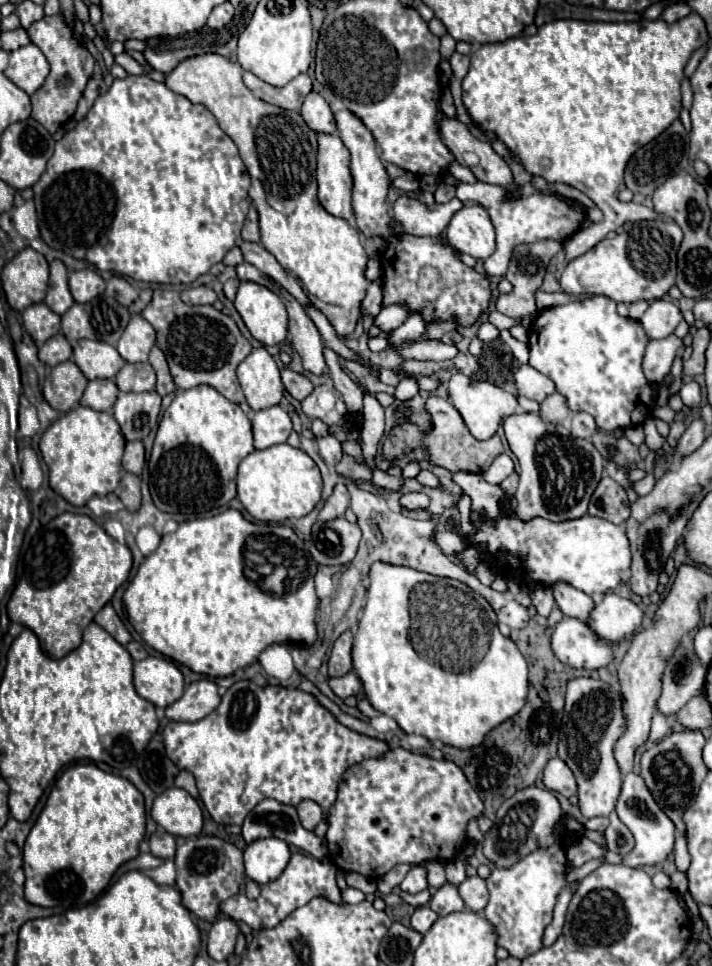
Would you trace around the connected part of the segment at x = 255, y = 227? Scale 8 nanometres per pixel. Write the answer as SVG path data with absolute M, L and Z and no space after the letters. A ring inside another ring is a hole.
M251 206L245 226L241 230L241 238L249 240L249 242L259 242L259 218L257 218L257 210Z

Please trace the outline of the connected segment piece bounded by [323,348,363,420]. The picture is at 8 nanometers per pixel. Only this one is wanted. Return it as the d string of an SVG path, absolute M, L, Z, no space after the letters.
M325 348L323 356L325 356L325 362L329 366L329 376L333 378L333 384L337 388L337 392L341 394L349 414L353 414L357 420L361 420L361 414L363 414L363 402L361 402L363 400L363 390L343 372L343 368L339 364L339 356L333 350Z

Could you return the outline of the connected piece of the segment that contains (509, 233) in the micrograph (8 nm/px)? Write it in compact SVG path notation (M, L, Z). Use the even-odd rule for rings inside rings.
M455 182L457 186L457 198L459 200L473 200L481 202L485 210L491 216L491 222L497 232L497 250L483 262L483 268L487 276L505 276L509 268L509 260L513 256L513 248L519 244L535 244L539 240L557 240L565 242L569 240L583 224L587 210L579 206L575 200L567 200L553 192L535 192L531 196L519 196L519 198L507 198L505 188L487 184L487 182L475 182L475 184L463 184Z

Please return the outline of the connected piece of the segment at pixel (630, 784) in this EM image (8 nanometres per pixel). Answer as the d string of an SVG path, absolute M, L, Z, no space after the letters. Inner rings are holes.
M633 772L623 776L623 790L617 800L617 814L619 814L621 822L635 836L635 848L627 856L619 858L621 864L625 864L625 866L655 866L655 864L667 860L667 856L673 852L675 828L673 828L671 820L665 820L667 818L665 812L657 806L657 802L653 800L653 796L647 790L641 776L637 776Z

